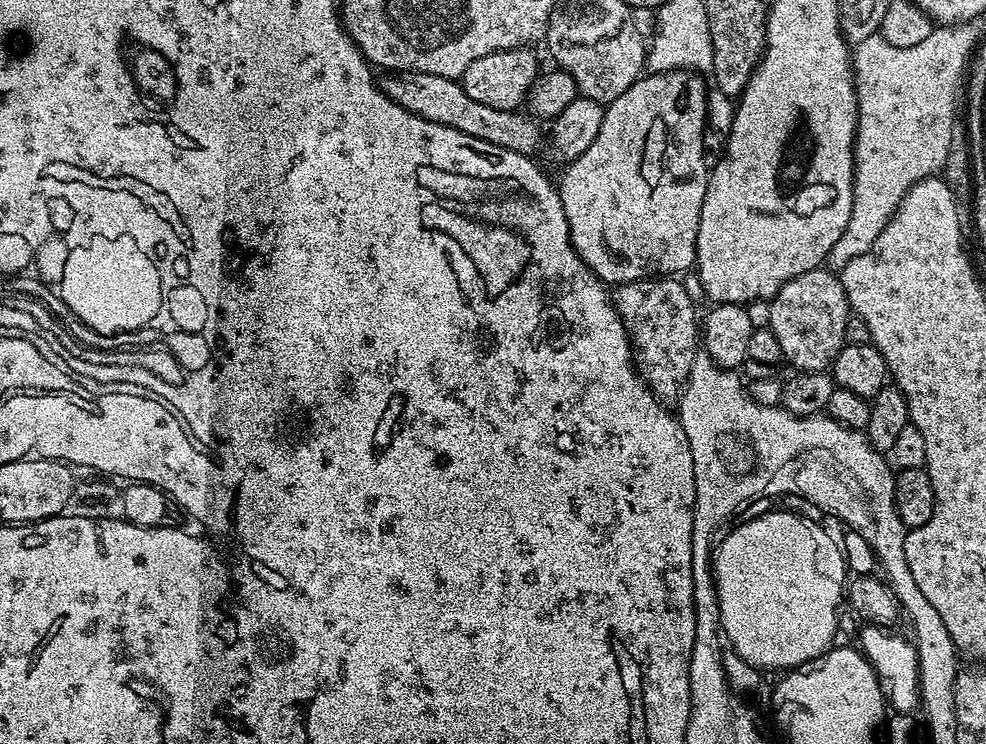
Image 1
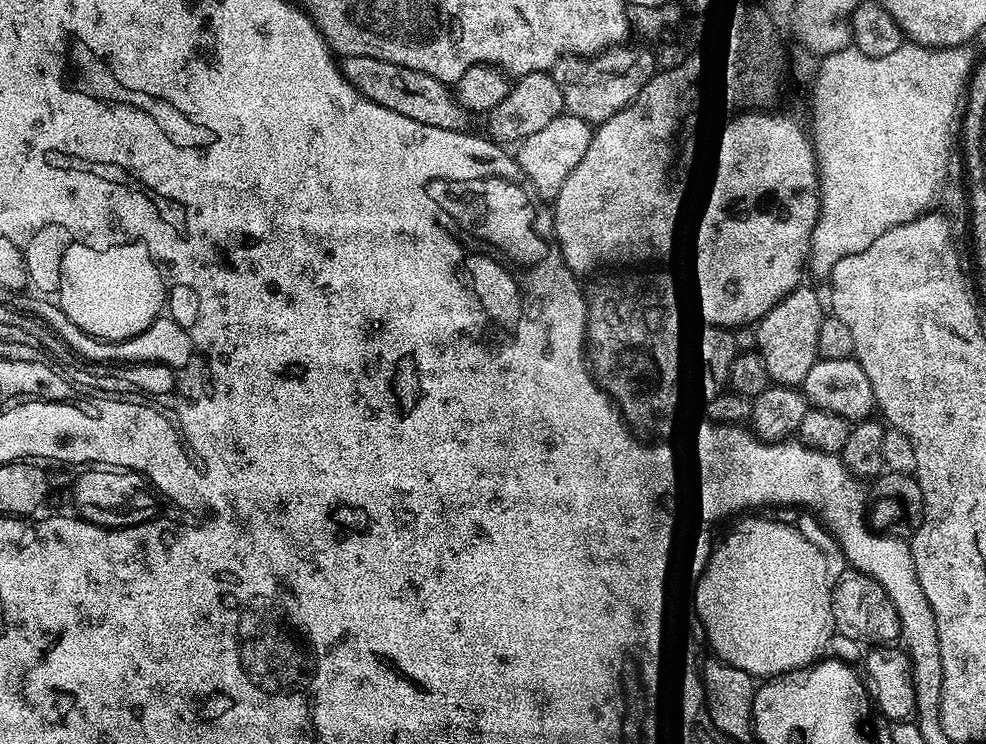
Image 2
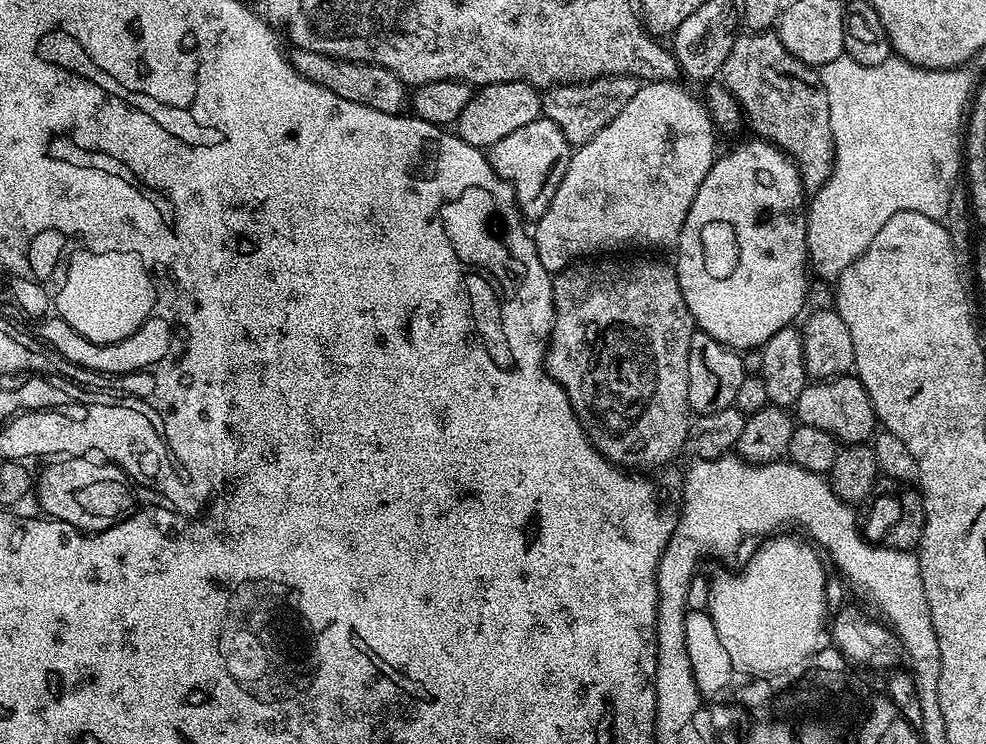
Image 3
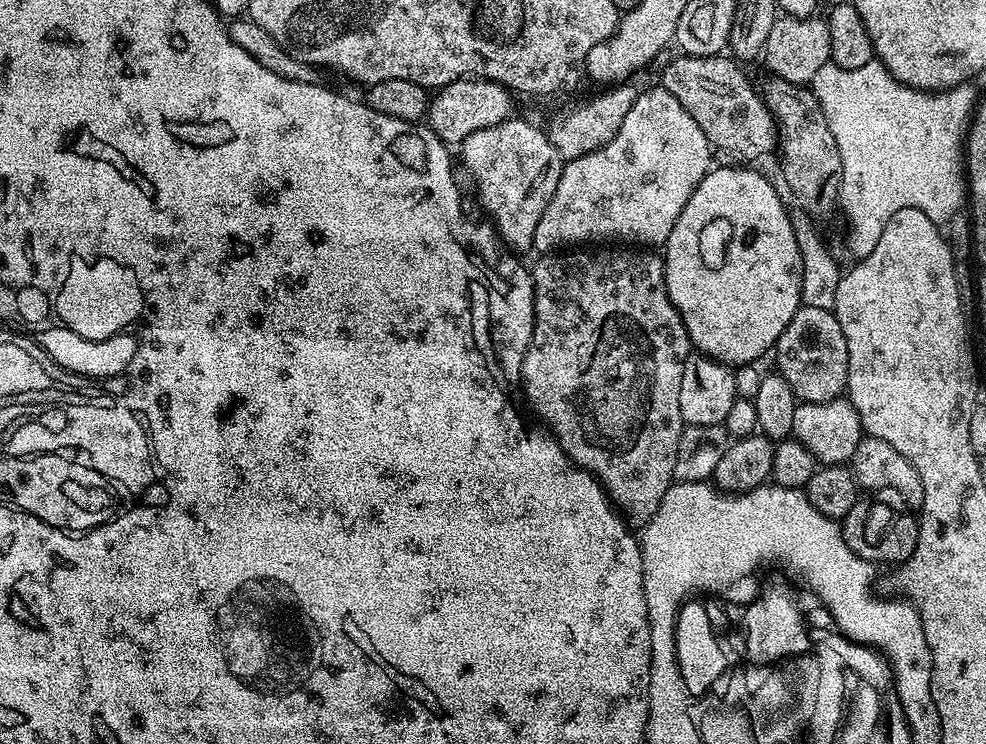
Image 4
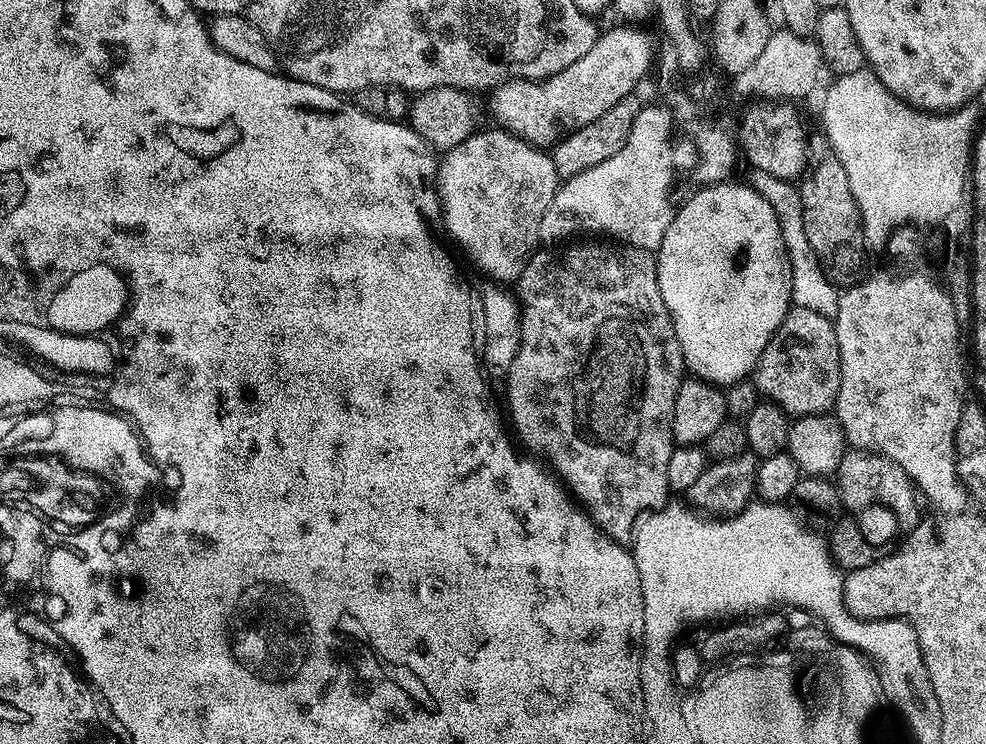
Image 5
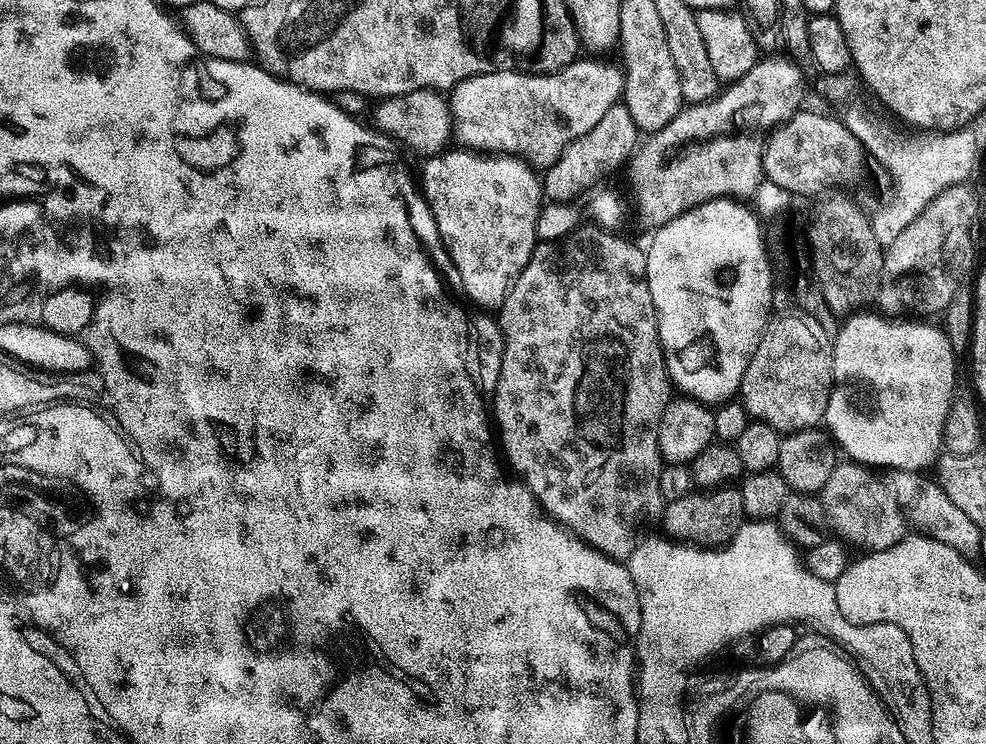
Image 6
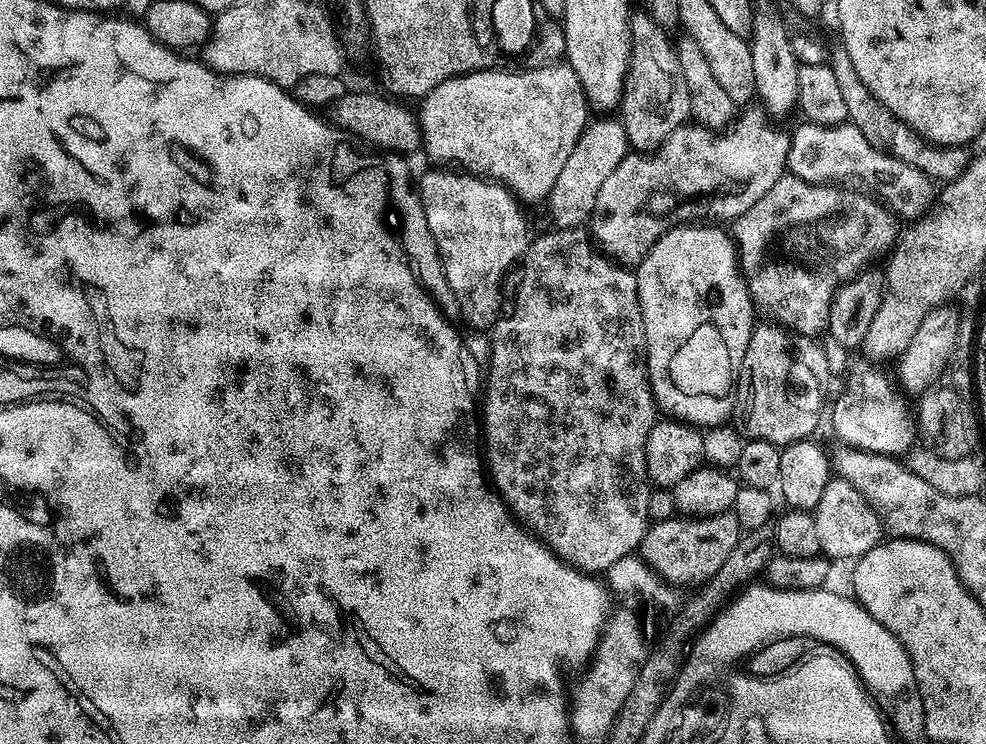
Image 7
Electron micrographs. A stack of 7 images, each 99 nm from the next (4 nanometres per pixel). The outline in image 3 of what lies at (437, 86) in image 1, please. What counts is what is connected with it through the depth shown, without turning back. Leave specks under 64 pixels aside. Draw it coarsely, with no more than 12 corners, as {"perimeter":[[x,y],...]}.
{"perimeter":[[293,47],[302,78],[370,110],[403,113],[410,92],[382,66]]}

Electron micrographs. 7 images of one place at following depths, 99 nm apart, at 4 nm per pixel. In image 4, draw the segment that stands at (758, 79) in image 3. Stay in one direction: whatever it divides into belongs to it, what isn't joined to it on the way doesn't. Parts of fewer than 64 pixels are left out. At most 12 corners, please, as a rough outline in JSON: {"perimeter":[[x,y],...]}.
{"perimeter":[[769,77],[780,176],[813,218],[835,209],[842,154],[817,96]]}

